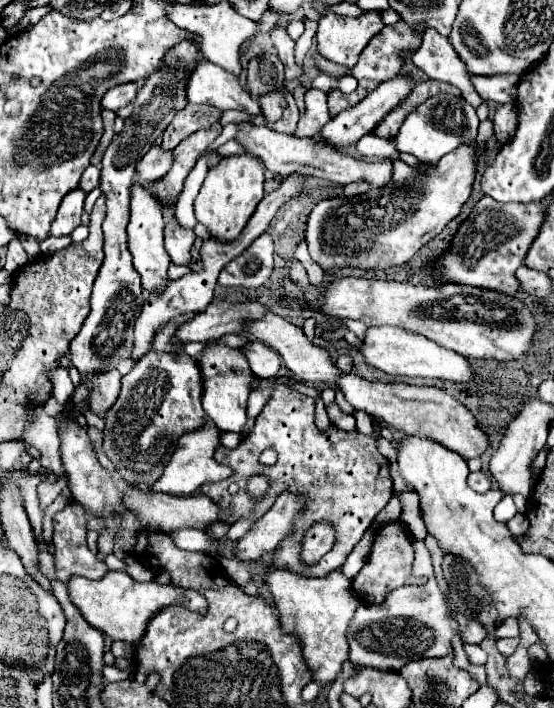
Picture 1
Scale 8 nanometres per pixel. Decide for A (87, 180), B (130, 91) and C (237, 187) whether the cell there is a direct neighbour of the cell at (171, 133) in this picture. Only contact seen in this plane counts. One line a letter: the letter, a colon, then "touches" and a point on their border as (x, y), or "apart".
A: apart
B: apart
C: apart

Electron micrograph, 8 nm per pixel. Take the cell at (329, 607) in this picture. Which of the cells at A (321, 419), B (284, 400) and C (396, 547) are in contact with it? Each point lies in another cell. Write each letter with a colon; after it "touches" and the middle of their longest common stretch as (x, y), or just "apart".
A: apart
B: touches (304, 575)
C: touches (355, 592)

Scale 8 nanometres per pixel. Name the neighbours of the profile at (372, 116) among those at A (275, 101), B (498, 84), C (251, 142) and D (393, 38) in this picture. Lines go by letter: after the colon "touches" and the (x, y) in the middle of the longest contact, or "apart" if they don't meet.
A: apart
B: apart
C: touches (325, 142)
D: touches (365, 96)

